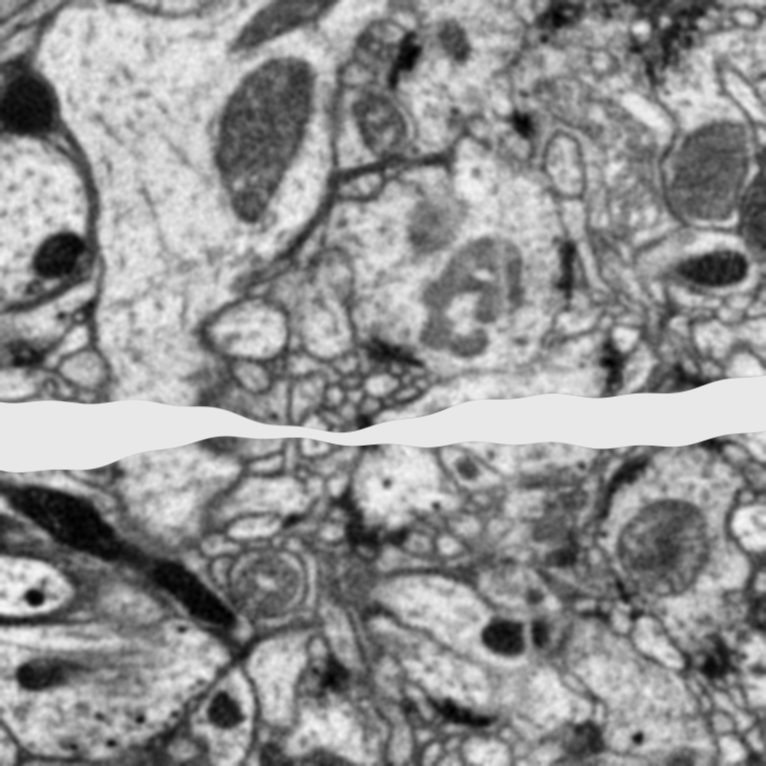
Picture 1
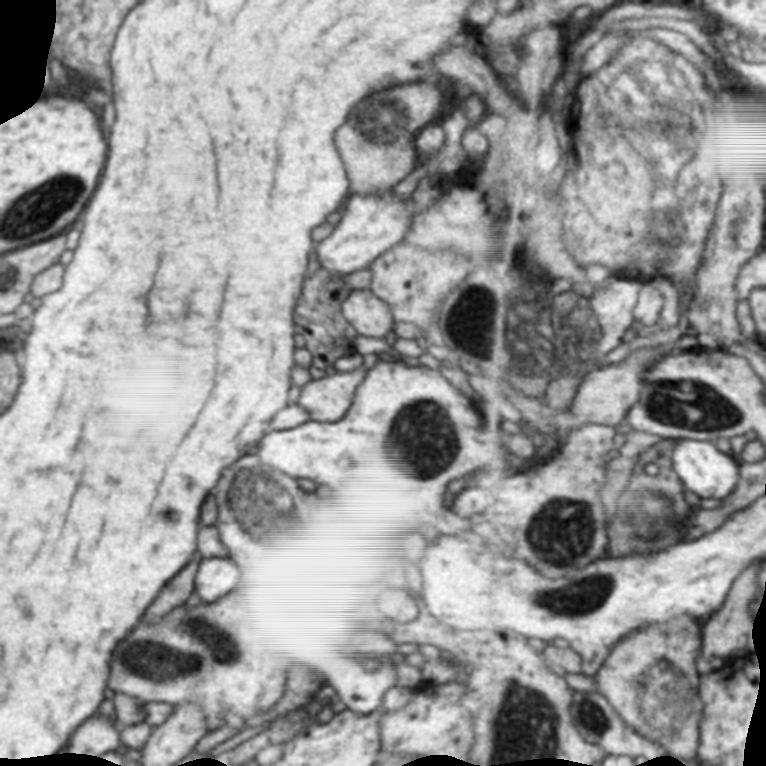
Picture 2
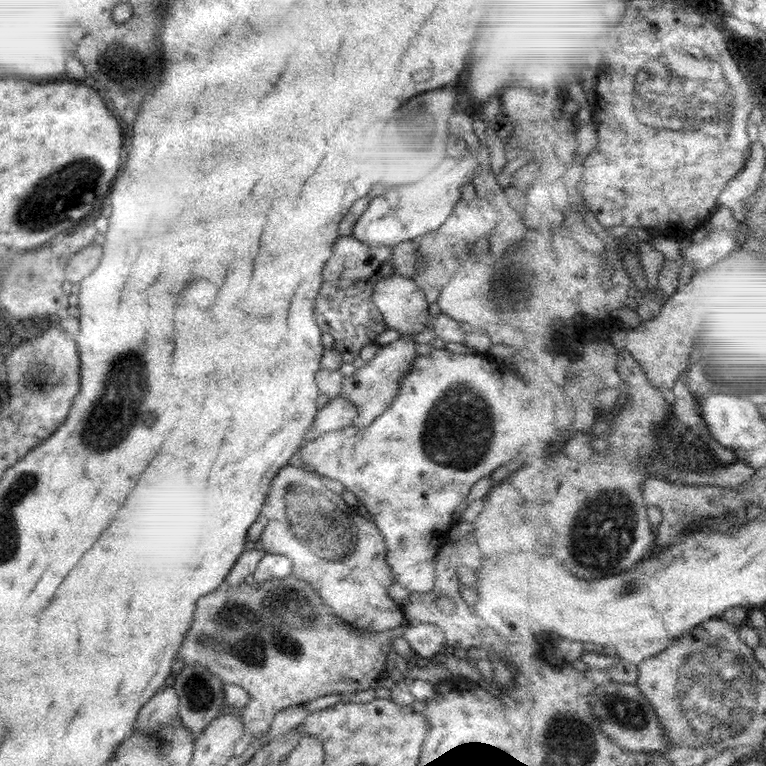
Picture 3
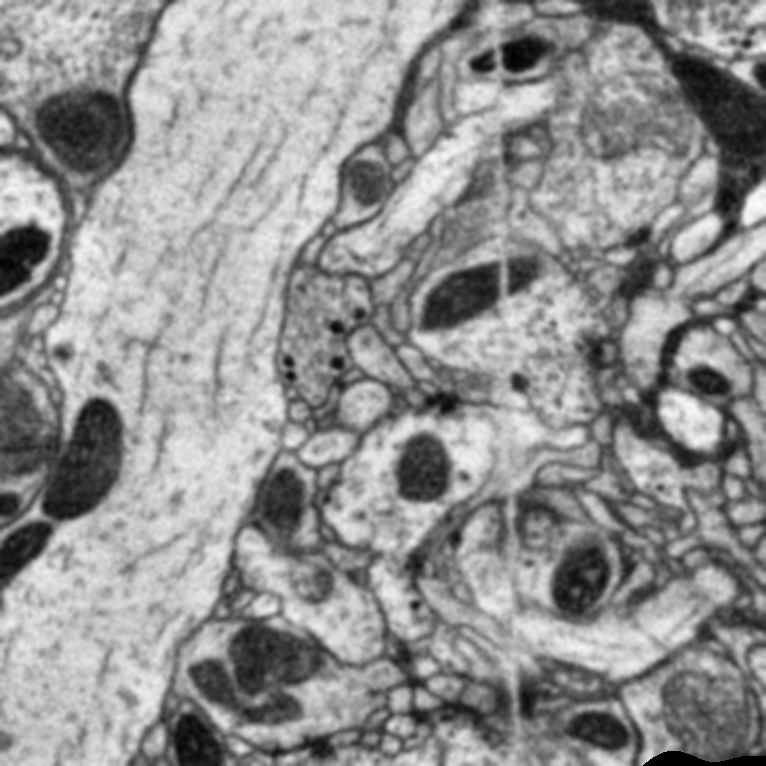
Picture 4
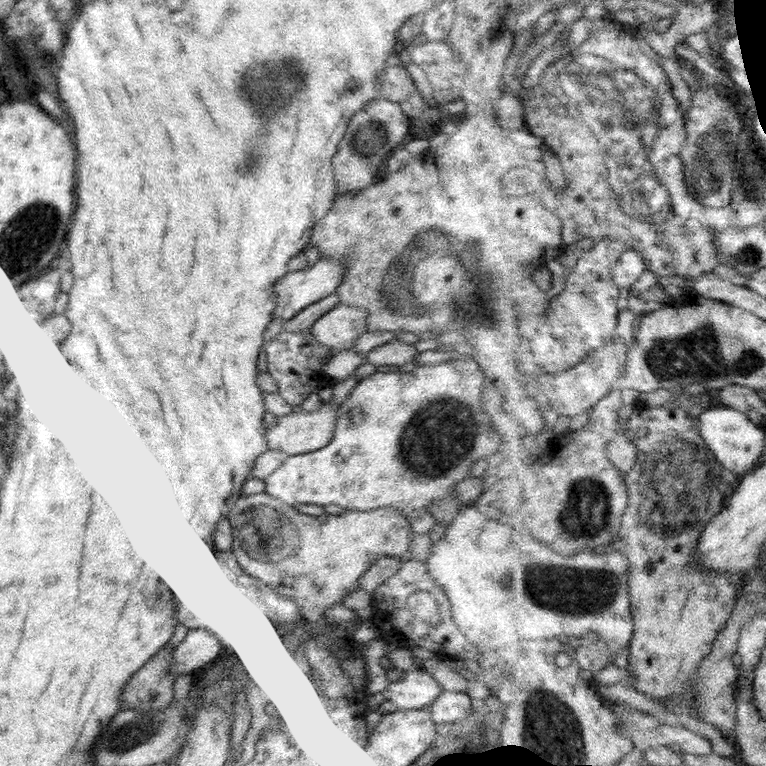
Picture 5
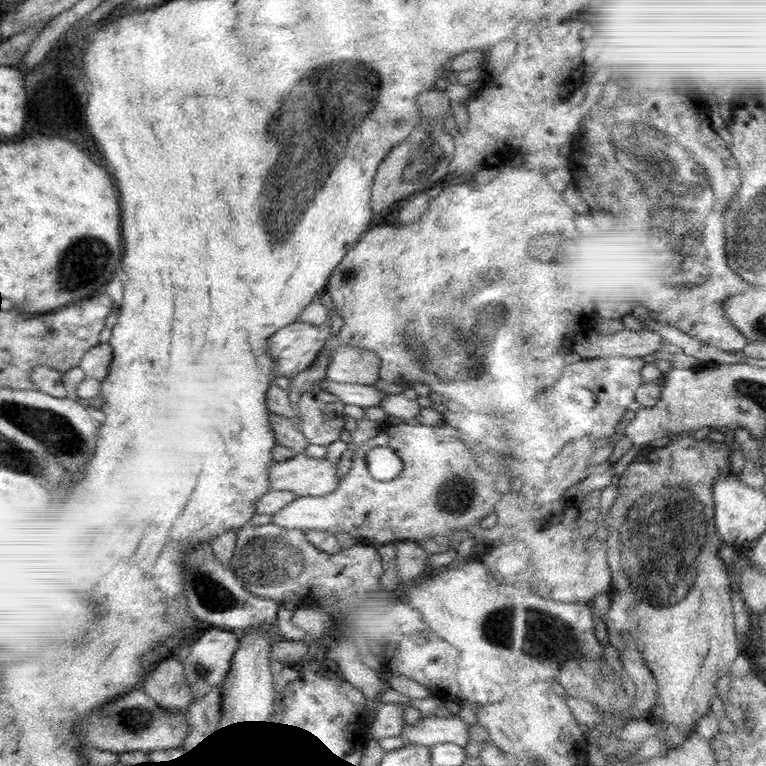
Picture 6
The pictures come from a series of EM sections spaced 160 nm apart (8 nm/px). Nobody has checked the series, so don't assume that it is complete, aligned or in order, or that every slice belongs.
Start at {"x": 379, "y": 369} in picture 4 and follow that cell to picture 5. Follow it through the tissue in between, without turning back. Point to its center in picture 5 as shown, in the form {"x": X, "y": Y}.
{"x": 340, "y": 326}

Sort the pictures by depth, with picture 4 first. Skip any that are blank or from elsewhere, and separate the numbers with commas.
4, 3, 2, 5, 6, 1

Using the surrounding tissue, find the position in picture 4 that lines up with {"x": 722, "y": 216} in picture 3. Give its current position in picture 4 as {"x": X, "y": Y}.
{"x": 678, "y": 233}

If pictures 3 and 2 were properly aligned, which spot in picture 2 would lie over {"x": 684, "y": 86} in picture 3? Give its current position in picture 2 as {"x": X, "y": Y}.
{"x": 659, "y": 104}

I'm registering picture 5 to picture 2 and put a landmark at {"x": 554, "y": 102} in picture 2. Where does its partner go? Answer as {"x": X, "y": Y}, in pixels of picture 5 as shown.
{"x": 508, "y": 108}

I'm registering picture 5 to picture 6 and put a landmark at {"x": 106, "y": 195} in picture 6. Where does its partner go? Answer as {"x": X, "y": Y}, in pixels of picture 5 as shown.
{"x": 67, "y": 153}

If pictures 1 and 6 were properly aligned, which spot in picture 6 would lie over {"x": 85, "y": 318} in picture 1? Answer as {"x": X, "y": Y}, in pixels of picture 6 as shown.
{"x": 117, "y": 322}

